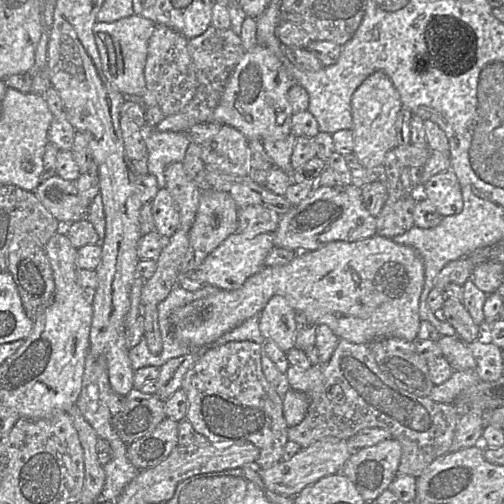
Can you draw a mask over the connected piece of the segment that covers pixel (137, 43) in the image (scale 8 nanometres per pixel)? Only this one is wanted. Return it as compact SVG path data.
M133 14L111 23L96 22L93 26L93 34L104 76L111 86L123 95L142 96L146 90L144 69L148 42L155 25L152 20Z

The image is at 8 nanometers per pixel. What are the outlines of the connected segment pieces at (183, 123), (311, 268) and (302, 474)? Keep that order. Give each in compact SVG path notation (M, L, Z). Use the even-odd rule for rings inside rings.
M212 25L203 34L189 39L187 49L198 79L197 91L180 112L166 116L156 126L159 131L187 132L195 124L212 122L214 110L219 104L227 81L245 52L238 34L231 29L218 29Z
M376 234L355 242L331 241L314 251L297 252L294 259L285 265L265 266L238 289L222 289L177 308L170 316L170 328L176 339L198 348L207 348L226 332L259 314L273 296L281 295L299 316L316 326L327 325L340 339L357 344L371 344L388 338L414 341L418 339L421 323L419 300L424 282L423 261L410 246Z
M333 436L324 437L308 447L302 448L289 460L281 460L270 468L260 469L260 476L262 482L270 491L282 496L294 497L305 487L319 479L341 472L353 451L347 439Z

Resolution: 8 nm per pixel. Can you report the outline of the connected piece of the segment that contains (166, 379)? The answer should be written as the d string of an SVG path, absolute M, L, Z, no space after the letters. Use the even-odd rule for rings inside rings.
M189 353L167 361L160 368L160 375L155 381L157 391L155 395L162 400L169 398L181 389L185 374L194 366L199 353Z

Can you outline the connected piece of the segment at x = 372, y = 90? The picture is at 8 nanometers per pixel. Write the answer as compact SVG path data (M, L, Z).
M376 71L368 76L353 93L351 99L353 153L365 168L372 169L382 166L386 154L398 146L396 125L402 109L397 89L382 71Z

